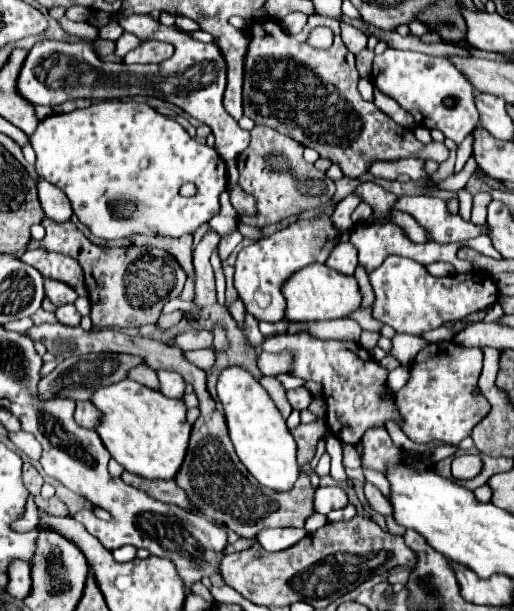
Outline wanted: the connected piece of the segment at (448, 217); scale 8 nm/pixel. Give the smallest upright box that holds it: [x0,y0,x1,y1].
[393,196,489,244]

